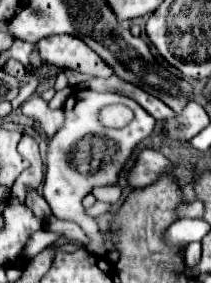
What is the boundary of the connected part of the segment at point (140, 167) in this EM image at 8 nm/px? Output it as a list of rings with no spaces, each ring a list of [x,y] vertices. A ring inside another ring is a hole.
[[[143,149],[137,155],[137,161],[127,175],[127,183],[131,187],[147,187],[157,181],[159,171],[165,171],[169,167],[171,167],[171,161],[165,155],[153,149]]]

